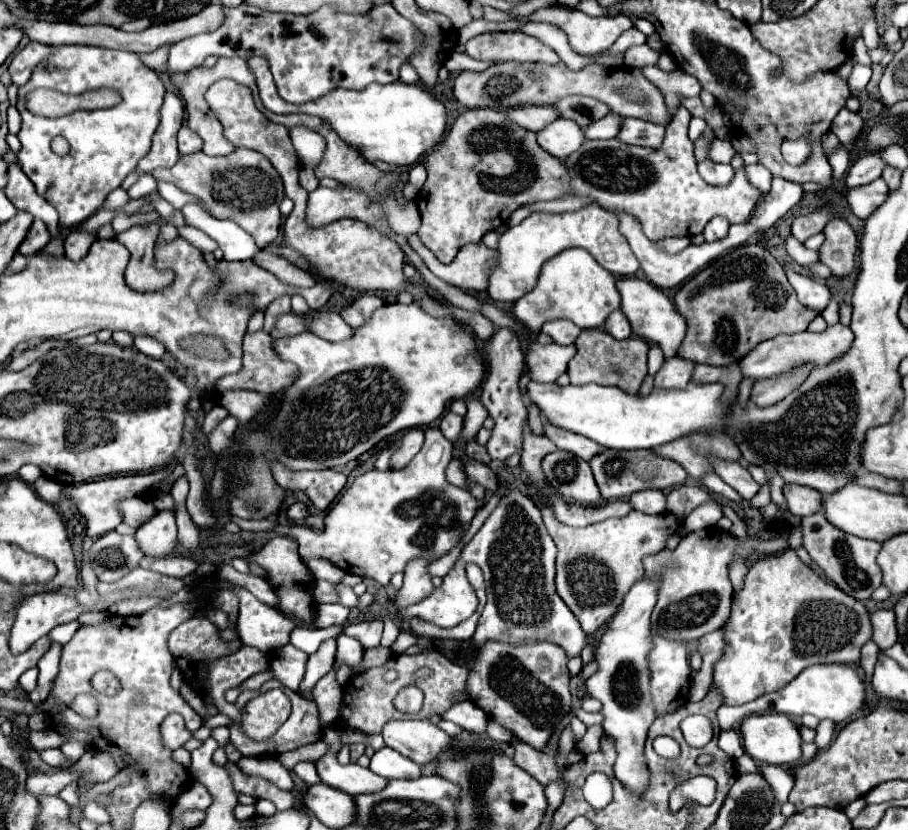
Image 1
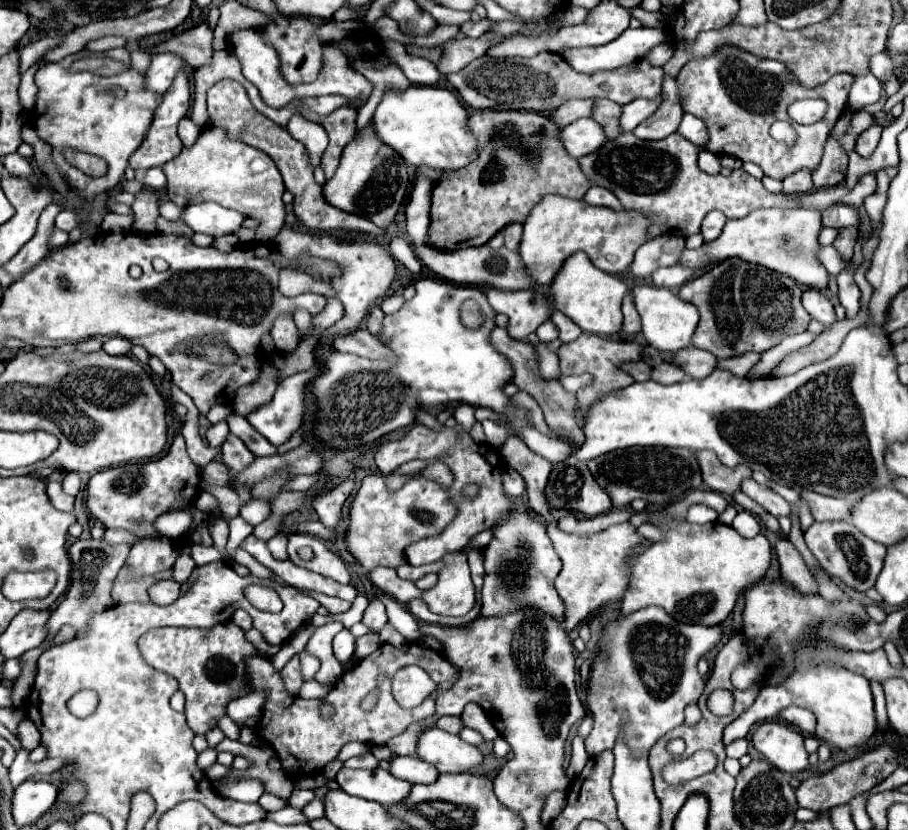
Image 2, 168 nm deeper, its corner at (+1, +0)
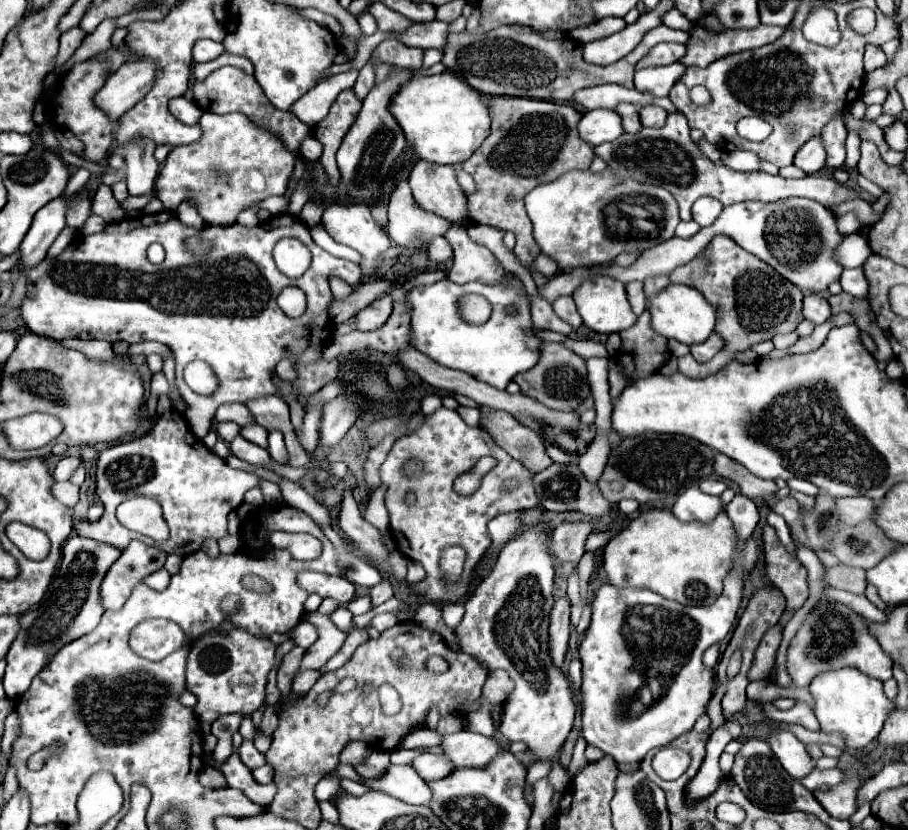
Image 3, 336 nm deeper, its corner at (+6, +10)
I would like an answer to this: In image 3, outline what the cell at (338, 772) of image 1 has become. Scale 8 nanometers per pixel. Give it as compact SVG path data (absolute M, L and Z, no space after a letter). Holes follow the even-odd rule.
M390 765L384 775L376 779L362 779L362 783L368 789L384 791L410 805L424 805L432 797L426 781L408 765Z

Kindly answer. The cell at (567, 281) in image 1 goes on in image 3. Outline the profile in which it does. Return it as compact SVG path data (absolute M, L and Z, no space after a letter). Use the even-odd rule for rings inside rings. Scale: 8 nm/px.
M590 277L588 281L580 283L580 289L576 289L572 297L578 307L580 317L584 319L584 325L596 333L606 333L606 335L618 333L622 329L628 329L636 321L636 315L632 313L628 299L626 299L624 283L612 277Z

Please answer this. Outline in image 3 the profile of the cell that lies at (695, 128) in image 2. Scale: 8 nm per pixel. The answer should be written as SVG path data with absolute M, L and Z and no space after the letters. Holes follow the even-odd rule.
M600 85L600 87L588 87L588 89L580 89L574 93L572 97L574 105L576 107L582 107L584 111L590 111L590 109L598 109L598 107L604 107L604 109L614 109L618 103L622 101L628 101L628 103L634 103L636 107L644 107L644 105L660 105L664 107L668 113L676 113L678 109L674 109L672 101L668 97L662 97L662 99L656 99L656 97L650 97L646 93L638 93L636 89L626 89L626 87L620 87L620 85Z

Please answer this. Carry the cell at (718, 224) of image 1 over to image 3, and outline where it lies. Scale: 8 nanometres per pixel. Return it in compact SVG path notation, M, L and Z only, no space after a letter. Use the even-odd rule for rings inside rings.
M700 197L694 207L692 207L692 219L700 225L700 227L708 227L716 221L716 217L722 211L722 203L714 197Z

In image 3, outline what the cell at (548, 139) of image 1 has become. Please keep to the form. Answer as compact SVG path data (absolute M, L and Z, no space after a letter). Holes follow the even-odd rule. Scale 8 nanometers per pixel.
M594 109L586 111L578 121L578 133L582 141L590 145L600 145L606 141L614 141L624 133L620 117L610 109Z

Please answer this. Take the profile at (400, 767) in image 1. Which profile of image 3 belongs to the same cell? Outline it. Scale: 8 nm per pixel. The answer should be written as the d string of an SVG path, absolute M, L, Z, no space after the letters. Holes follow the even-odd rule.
M422 753L412 761L412 767L416 769L416 773L420 773L420 777L424 781L430 779L442 779L446 777L454 765L448 761L448 757L444 755L434 755L434 753Z

